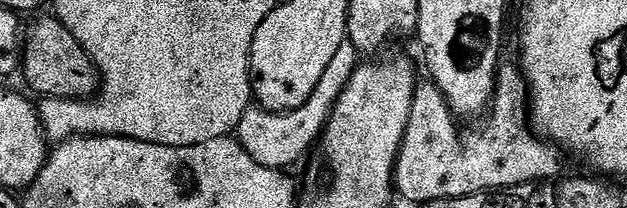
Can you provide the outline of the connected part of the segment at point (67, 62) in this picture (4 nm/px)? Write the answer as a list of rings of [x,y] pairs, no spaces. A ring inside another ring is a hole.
[[[48,16],[34,21],[29,28],[27,25],[23,33],[22,73],[25,82],[34,91],[41,92],[44,98],[79,101],[91,97],[101,83],[95,64],[72,31],[61,20]]]

